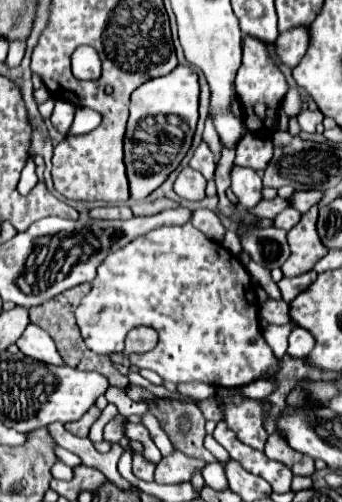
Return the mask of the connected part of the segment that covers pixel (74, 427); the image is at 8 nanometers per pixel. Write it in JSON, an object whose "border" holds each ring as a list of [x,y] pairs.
{"border":[[[94,405],[77,422],[66,423],[65,429],[80,438],[88,437],[93,423],[99,418],[101,411]]]}

